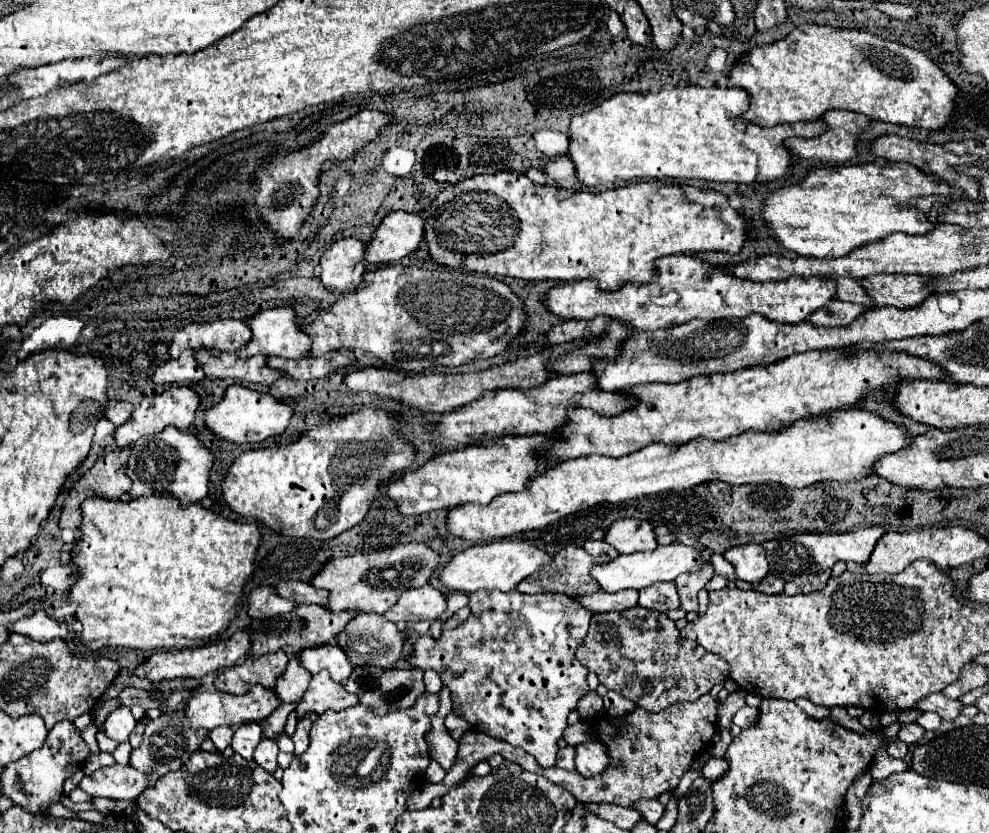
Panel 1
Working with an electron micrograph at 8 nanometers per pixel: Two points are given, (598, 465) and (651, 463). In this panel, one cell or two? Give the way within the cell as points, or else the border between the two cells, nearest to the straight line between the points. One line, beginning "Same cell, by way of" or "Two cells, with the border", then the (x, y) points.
Same cell, by way of (625, 474)

